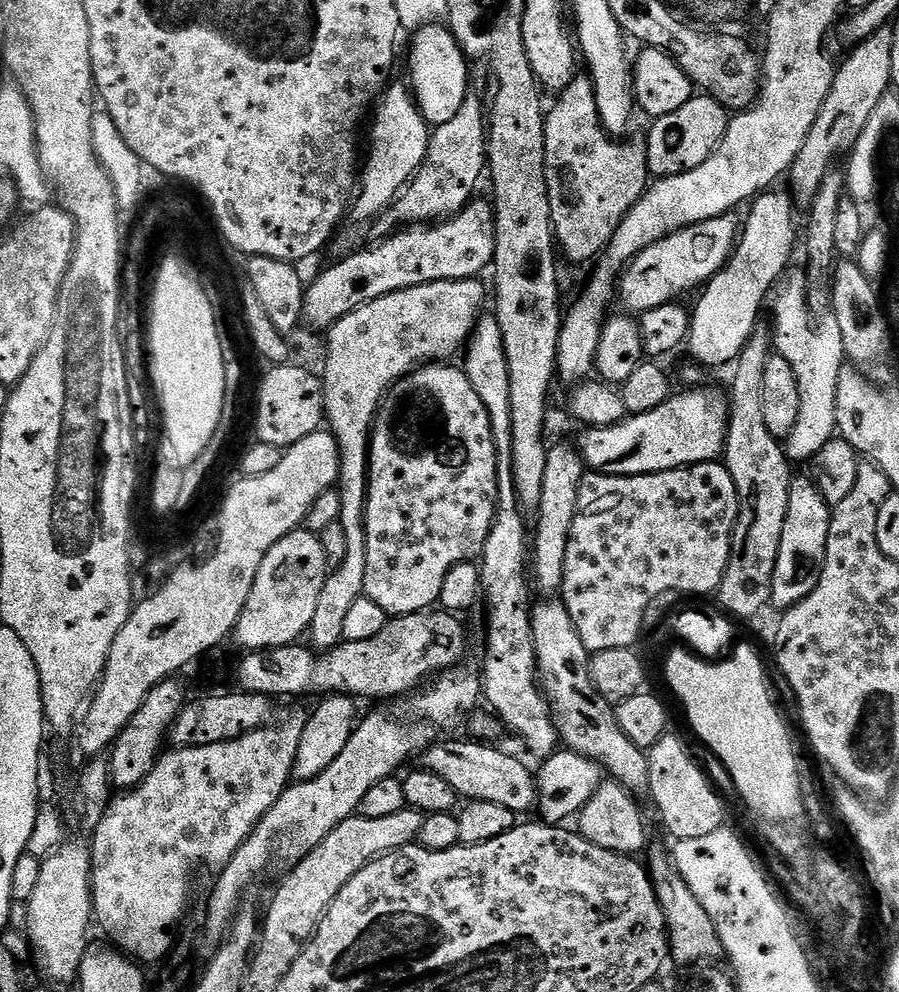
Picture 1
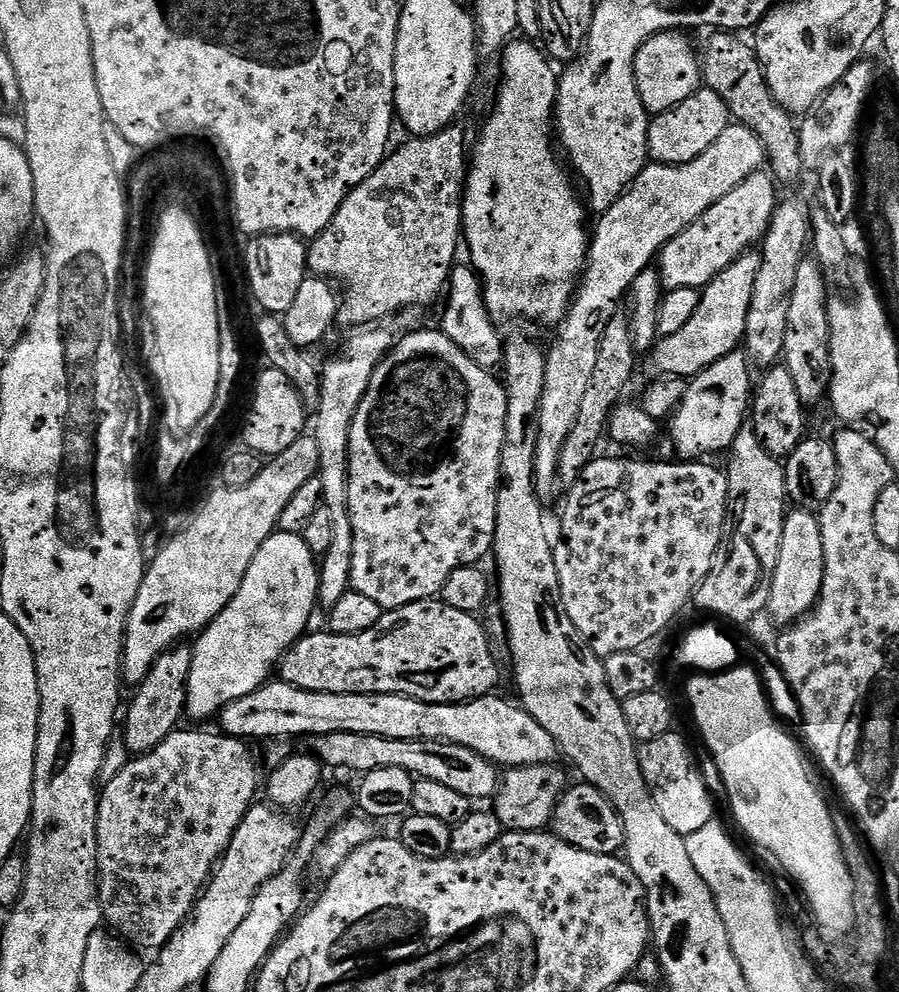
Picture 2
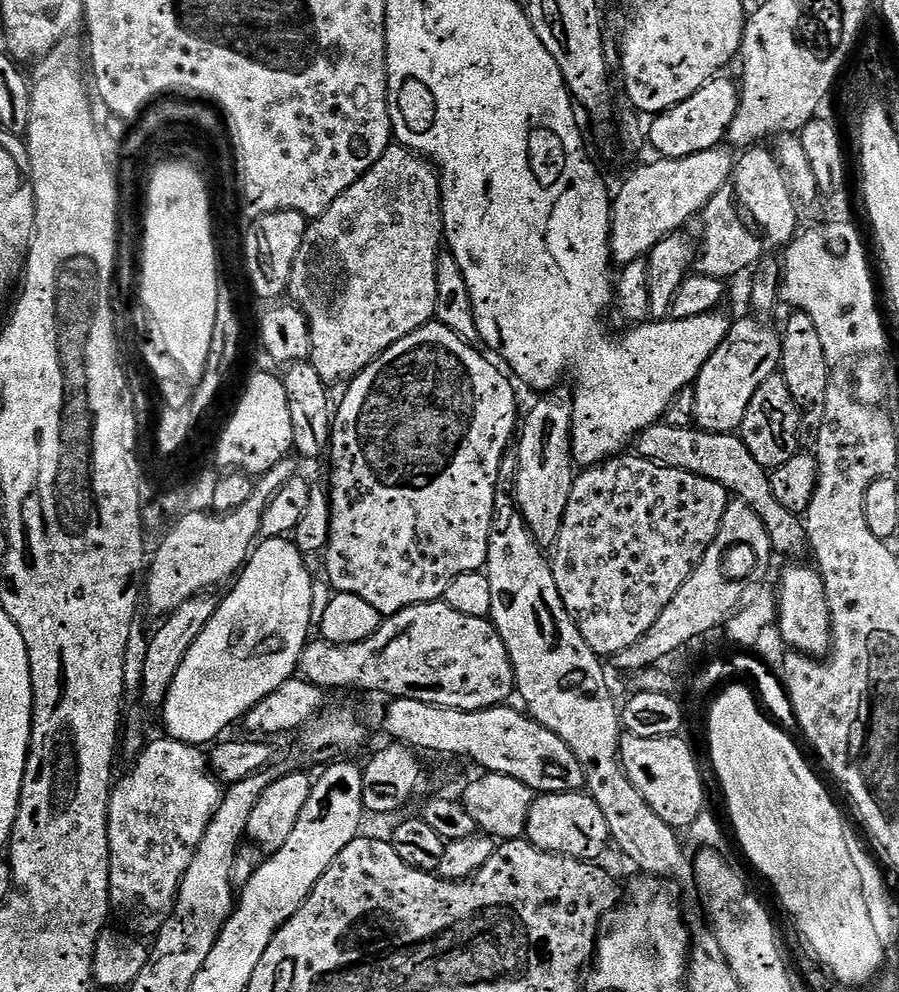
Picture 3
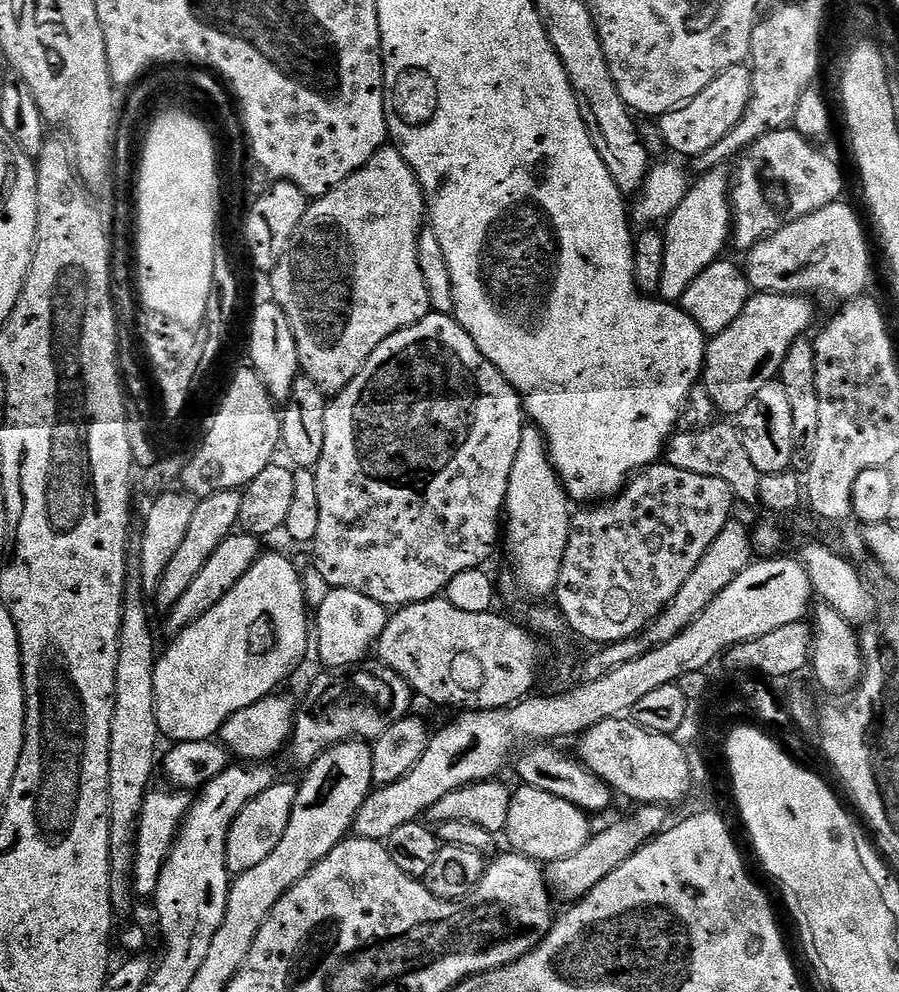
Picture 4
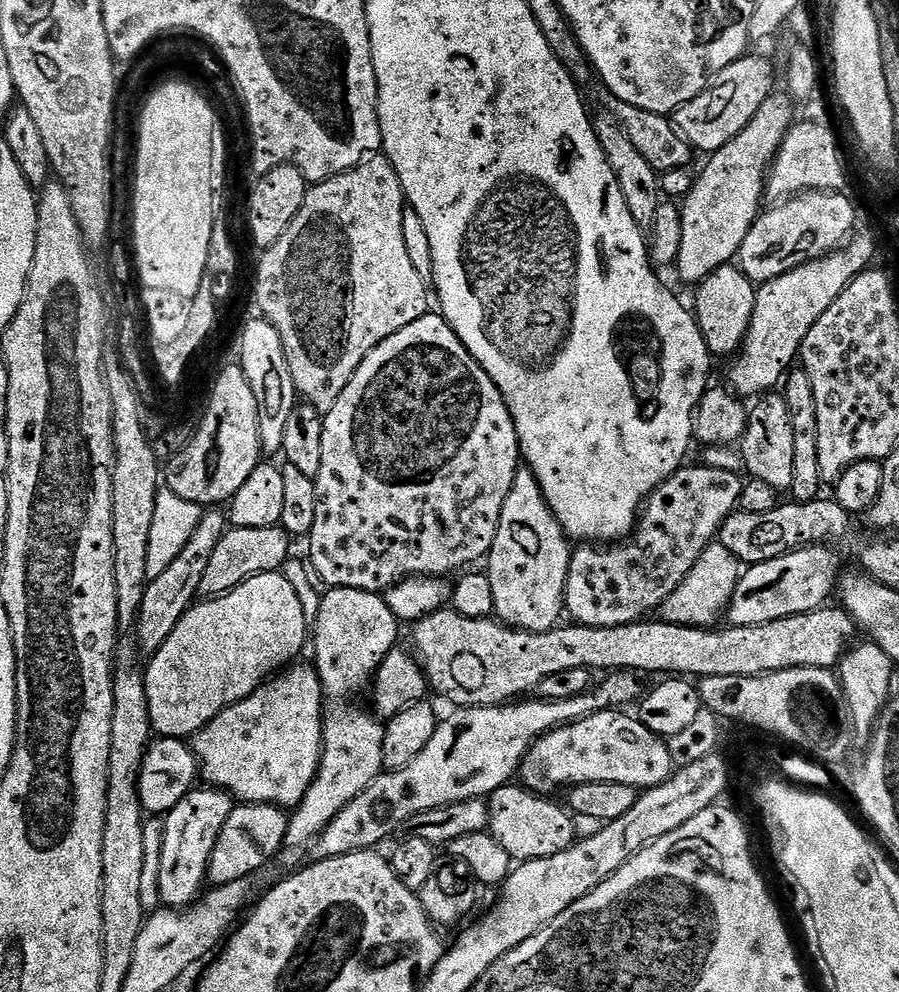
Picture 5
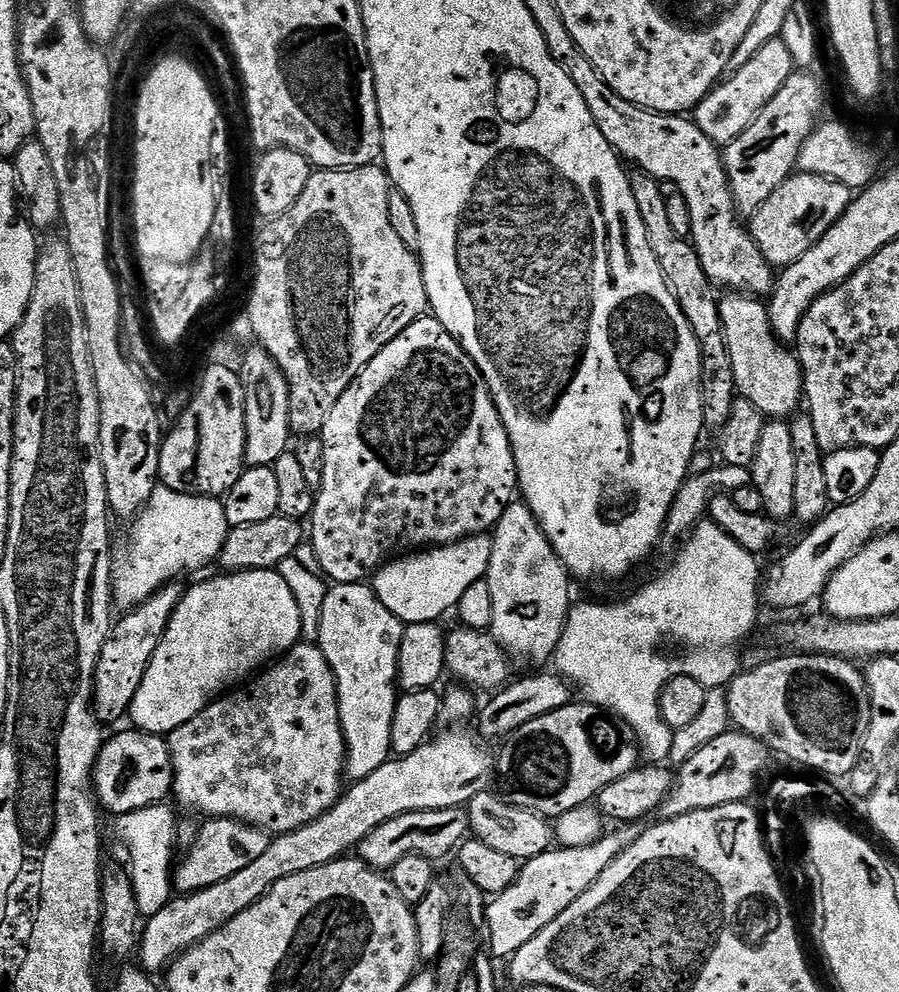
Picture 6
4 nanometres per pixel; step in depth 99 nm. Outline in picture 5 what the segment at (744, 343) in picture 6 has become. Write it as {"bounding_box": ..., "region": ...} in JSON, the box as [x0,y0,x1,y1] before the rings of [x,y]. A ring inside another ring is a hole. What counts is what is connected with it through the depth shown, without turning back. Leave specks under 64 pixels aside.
{"bounding_box":[694,264,757,358],"region":[[[723,264],[714,270],[698,285],[696,292],[696,308],[694,315],[696,325],[702,330],[702,338],[706,342],[713,357],[728,356],[732,358],[741,351],[744,335],[748,332],[750,318],[754,314],[757,285],[752,283],[739,267]]]}

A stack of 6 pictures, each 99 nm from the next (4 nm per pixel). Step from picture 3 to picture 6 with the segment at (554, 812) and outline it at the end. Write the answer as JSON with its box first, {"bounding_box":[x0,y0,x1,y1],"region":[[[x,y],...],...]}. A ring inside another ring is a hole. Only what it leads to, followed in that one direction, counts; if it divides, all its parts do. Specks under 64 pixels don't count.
{"bounding_box":[466,791,554,862],"region":[[[495,791],[479,792],[473,800],[468,801],[466,807],[471,835],[486,842],[486,846],[500,851],[501,854],[510,854],[510,858],[523,862],[532,860],[553,847],[554,828],[545,817],[539,816],[537,812],[509,804]]]}

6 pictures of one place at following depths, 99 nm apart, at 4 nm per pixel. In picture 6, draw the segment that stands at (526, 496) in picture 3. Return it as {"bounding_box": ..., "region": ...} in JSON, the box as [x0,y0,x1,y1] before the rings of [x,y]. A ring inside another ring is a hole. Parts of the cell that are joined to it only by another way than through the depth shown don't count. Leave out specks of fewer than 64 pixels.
{"bounding_box":[487,502,570,666],"region":[[[513,502],[507,510],[502,514],[502,518],[496,523],[494,531],[491,533],[492,538],[492,553],[490,554],[490,566],[488,567],[487,581],[490,586],[490,594],[494,594],[494,618],[492,619],[492,626],[490,635],[501,648],[504,649],[504,655],[516,660],[520,664],[540,664],[536,666],[544,666],[544,664],[553,659],[556,655],[556,647],[562,638],[562,630],[564,623],[568,617],[568,610],[570,607],[570,599],[568,600],[568,583],[570,577],[568,571],[565,570],[563,562],[558,558],[558,554],[550,546],[550,542],[546,538],[546,534],[540,528],[540,524],[534,518],[534,514],[528,508],[527,504],[523,502]]]}

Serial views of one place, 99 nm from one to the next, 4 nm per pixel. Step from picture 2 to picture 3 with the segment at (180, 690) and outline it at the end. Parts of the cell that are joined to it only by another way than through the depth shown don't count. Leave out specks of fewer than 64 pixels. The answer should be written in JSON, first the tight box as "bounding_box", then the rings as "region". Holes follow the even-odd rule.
{"bounding_box":[141,594,217,709],"region":[[[201,594],[182,602],[182,606],[178,606],[178,610],[169,612],[157,623],[160,625],[157,626],[156,633],[154,631],[151,633],[148,640],[146,664],[143,667],[141,686],[143,703],[146,702],[150,707],[156,709],[163,705],[172,675],[178,670],[178,666],[182,666],[182,662],[186,658],[186,650],[190,650],[190,646],[194,646],[194,638],[198,638],[198,634],[202,634],[206,622],[210,622],[210,618],[215,614],[217,603],[217,597],[212,597],[212,594]]]}

